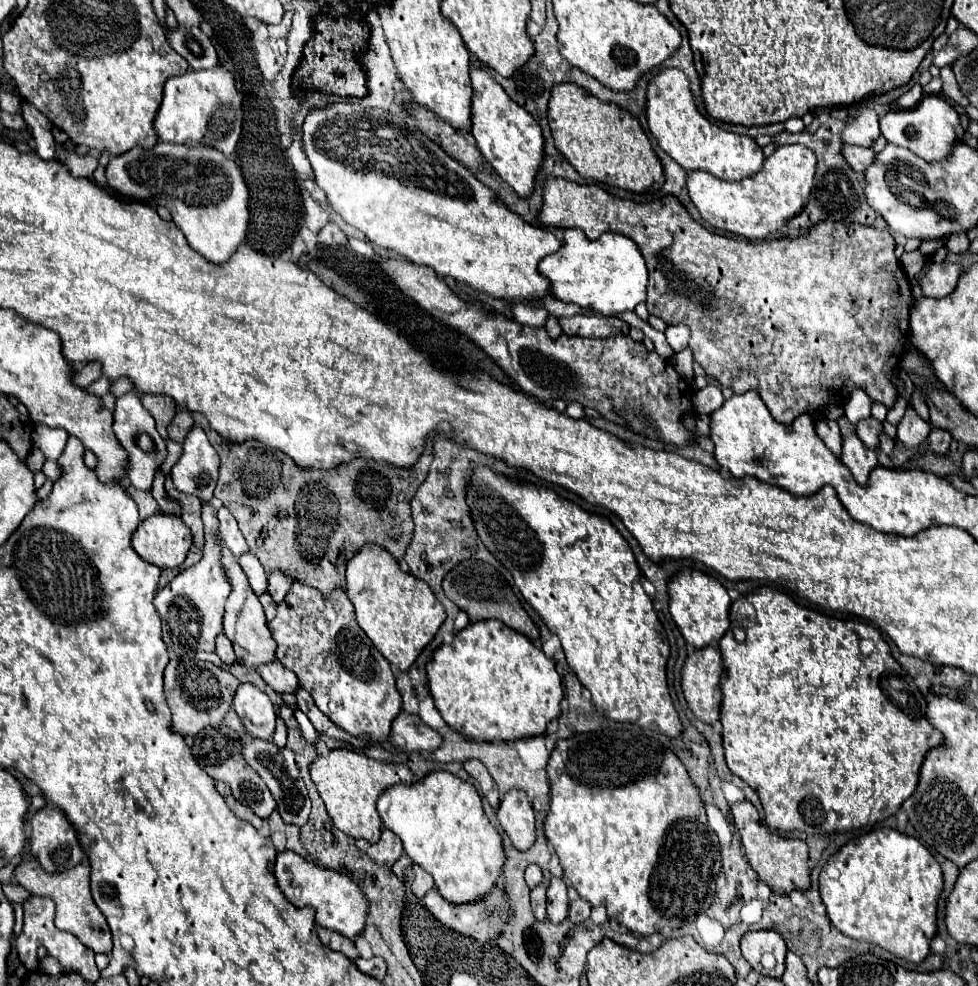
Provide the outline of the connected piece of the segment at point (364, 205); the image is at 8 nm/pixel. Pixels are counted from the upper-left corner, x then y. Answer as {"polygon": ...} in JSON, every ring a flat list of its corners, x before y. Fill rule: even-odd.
{"polygon":[[336,103,336,105,330,105,326,109,316,109,312,111,306,121,304,121,304,137,302,137,302,147,304,147,304,153,314,169,314,175,316,175,316,185,322,187,328,195,328,201,334,205,336,213,352,227,360,229,362,233,366,233,366,237,376,243,378,247,382,249,388,249,388,251,394,251,398,253,400,257,404,257,406,261,412,261,416,265,428,265,436,271,436,275,440,277,454,277,456,281,464,281,468,283,470,287,478,289,478,291,484,291,488,295,494,295,494,297,500,297,504,301,534,301,534,299,540,299,544,295,548,295,548,281,538,273,538,263,544,255,550,255,554,251,560,249,562,241,554,237,554,233,546,231,546,229,540,229,540,227,534,227,526,221,522,221,518,215,514,215,512,211,508,211,494,195,494,191,490,187,486,187,484,183,478,181,476,175,472,175,470,169,464,169,464,165,460,165,454,157,450,157,440,145,436,145,432,139,424,137,424,133,420,133,420,129,416,129,416,125,412,125,412,121,408,121,406,117,398,117,398,115,392,115,390,111,384,111,384,109,368,109,368,107,360,107,358,103]]}

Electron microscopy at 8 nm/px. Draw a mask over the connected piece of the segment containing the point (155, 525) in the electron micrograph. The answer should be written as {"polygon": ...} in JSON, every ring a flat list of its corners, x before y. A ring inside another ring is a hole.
{"polygon":[[156,513,140,523,132,545,144,561,160,569,176,569,184,563,192,547,192,533,182,519]]}

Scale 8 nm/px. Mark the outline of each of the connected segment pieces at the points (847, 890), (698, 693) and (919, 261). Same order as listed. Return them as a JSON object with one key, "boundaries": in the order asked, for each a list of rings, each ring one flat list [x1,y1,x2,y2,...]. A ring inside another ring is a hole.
{"boundaries":[[[878,829,848,841,820,873,820,895,832,925,910,963,922,963,930,953,942,885,942,867,934,855,896,829]],[[716,647,696,649,684,663,682,689,692,713,704,723,718,721,722,705,722,655]],[[916,249,916,251,912,251,912,253,904,253,904,255,900,257,900,265,902,265,902,269,904,269,906,275,914,277,914,275,918,275,918,273,922,271,926,259,928,259,928,257,922,255,922,253]]]}

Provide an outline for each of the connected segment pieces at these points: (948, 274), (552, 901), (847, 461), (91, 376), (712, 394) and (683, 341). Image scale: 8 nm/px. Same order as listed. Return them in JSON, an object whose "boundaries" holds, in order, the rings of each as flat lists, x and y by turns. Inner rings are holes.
{"boundaries":[[[950,261,930,263,926,267,924,277,920,279,922,293,926,297,936,297,936,299,950,295,956,289,960,273,962,273,962,269,956,263,950,263]],[[550,879,546,913,548,913,548,919,556,925,568,917,568,895,566,895,566,885,562,879]],[[856,435,842,437,844,437,844,453,840,455,840,461,850,469,850,473,860,485,866,485,870,471,878,465,876,451,866,447]],[[88,363,84,365,78,373,72,375,72,383,76,387,88,387,92,381,96,381,100,377,100,363]],[[704,387,694,395,692,401,696,413,714,413,716,409,720,409,720,405,724,405,724,395,720,391,720,387]],[[670,325,666,331,666,339,674,351,682,351,688,347,688,327,686,325]]]}

